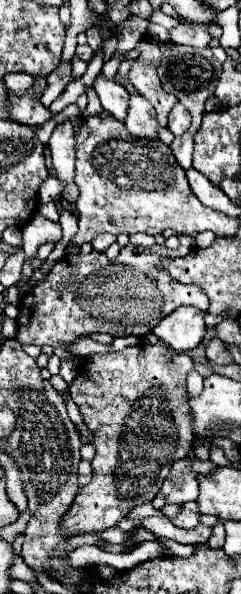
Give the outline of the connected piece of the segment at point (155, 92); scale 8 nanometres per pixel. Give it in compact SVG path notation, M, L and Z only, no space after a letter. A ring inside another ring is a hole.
M141 39L137 45L141 55L133 61L129 79L131 79L133 87L137 89L137 93L141 93L155 107L159 125L167 127L167 115L169 115L171 107L177 103L177 99L175 99L175 95L169 95L167 91L163 91L157 71L155 71L155 67L159 65L159 59L161 59L161 47L165 47L165 45Z

